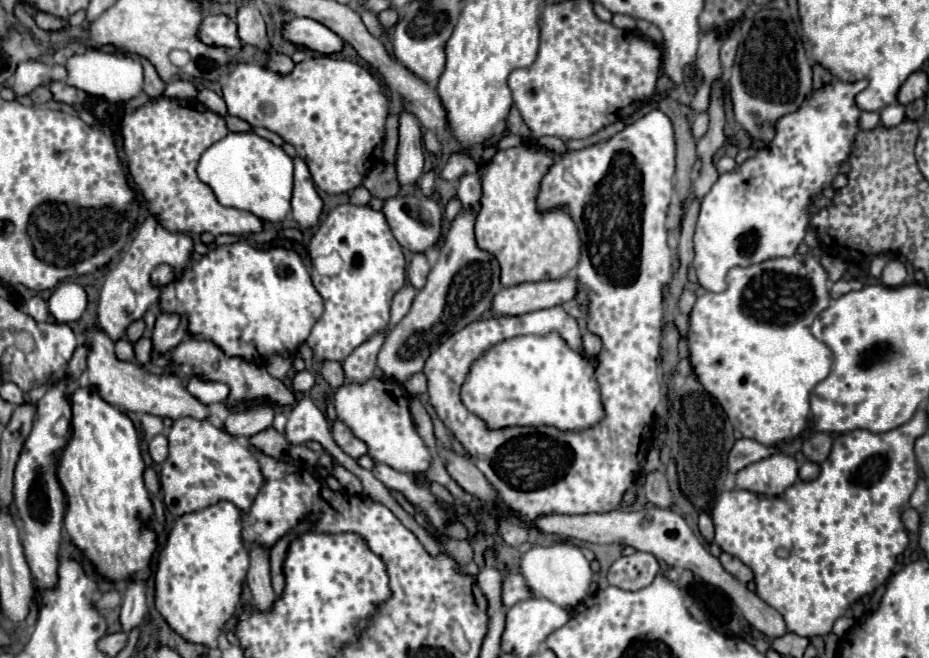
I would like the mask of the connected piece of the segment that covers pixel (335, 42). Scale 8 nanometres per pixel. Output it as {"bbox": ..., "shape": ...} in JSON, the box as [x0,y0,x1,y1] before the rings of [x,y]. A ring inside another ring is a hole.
{"bbox":[282,18,342,54],"shape":[[[292,18],[282,24],[282,36],[294,46],[308,48],[320,54],[334,54],[342,50],[342,40],[324,24],[312,18]]]}

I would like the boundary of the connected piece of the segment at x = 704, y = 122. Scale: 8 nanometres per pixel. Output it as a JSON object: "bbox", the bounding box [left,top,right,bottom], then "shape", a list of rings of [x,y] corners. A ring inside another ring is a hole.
{"bbox":[690,112,708,140],"shape":[[[702,112],[702,114],[694,116],[692,118],[692,124],[690,124],[690,130],[692,130],[694,140],[700,140],[706,134],[706,130],[708,130],[708,114]]]}

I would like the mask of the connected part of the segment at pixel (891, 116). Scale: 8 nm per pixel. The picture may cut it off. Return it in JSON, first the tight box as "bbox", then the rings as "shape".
{"bbox":[880,104,906,126],"shape":[[[892,104],[892,106],[886,106],[882,112],[880,112],[880,122],[884,126],[898,126],[902,120],[904,120],[904,114],[906,108],[902,104]]]}

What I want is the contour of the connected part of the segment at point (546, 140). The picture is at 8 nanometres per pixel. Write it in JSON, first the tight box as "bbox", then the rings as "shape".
{"bbox":[538,136,566,154],"shape":[[[540,136],[538,144],[542,148],[546,148],[548,152],[552,152],[552,154],[564,154],[566,152],[566,142],[556,138],[556,136]]]}

